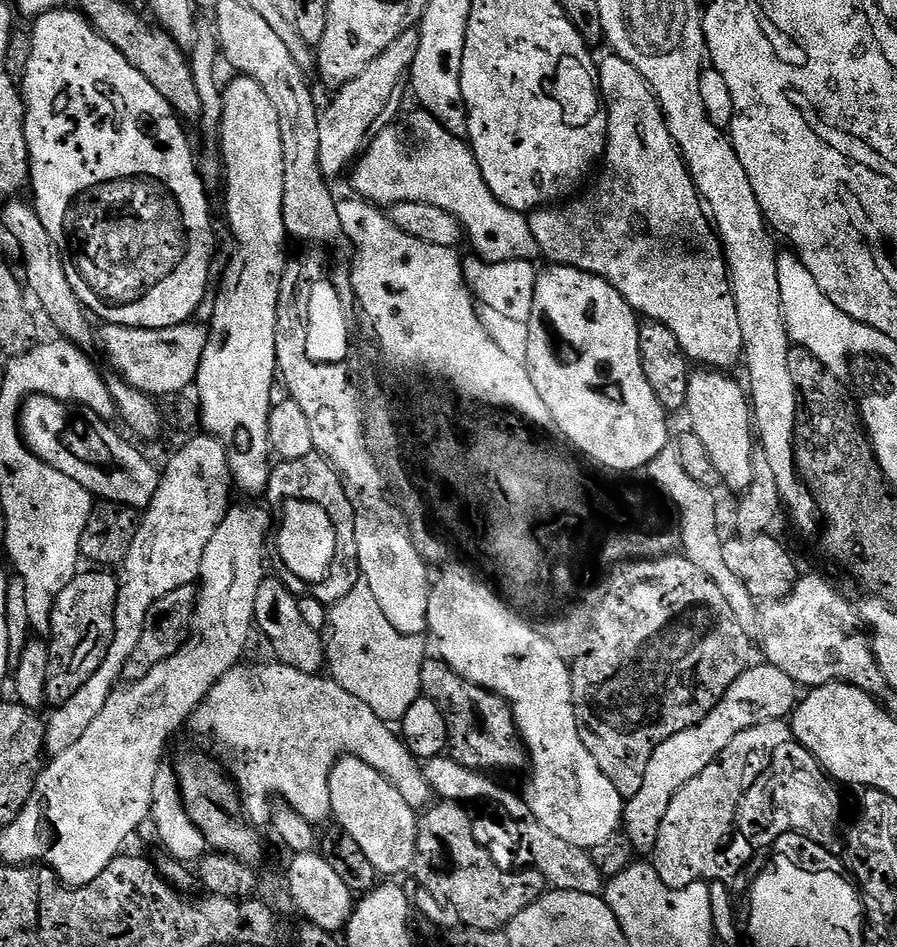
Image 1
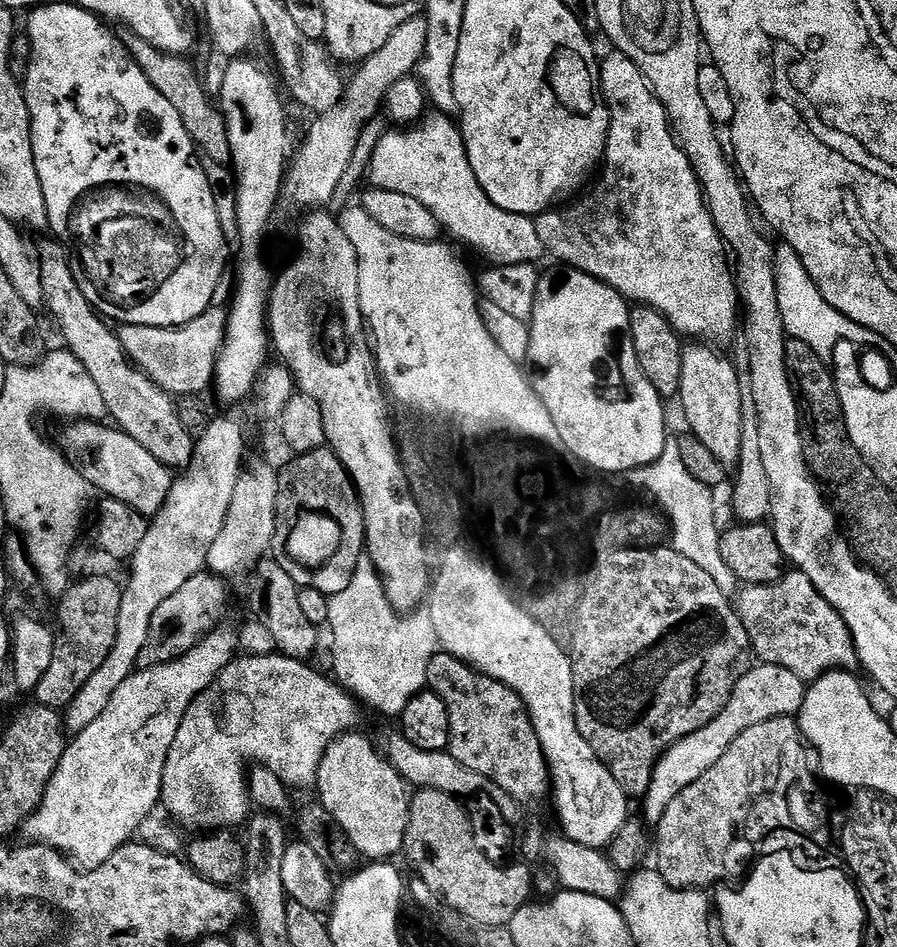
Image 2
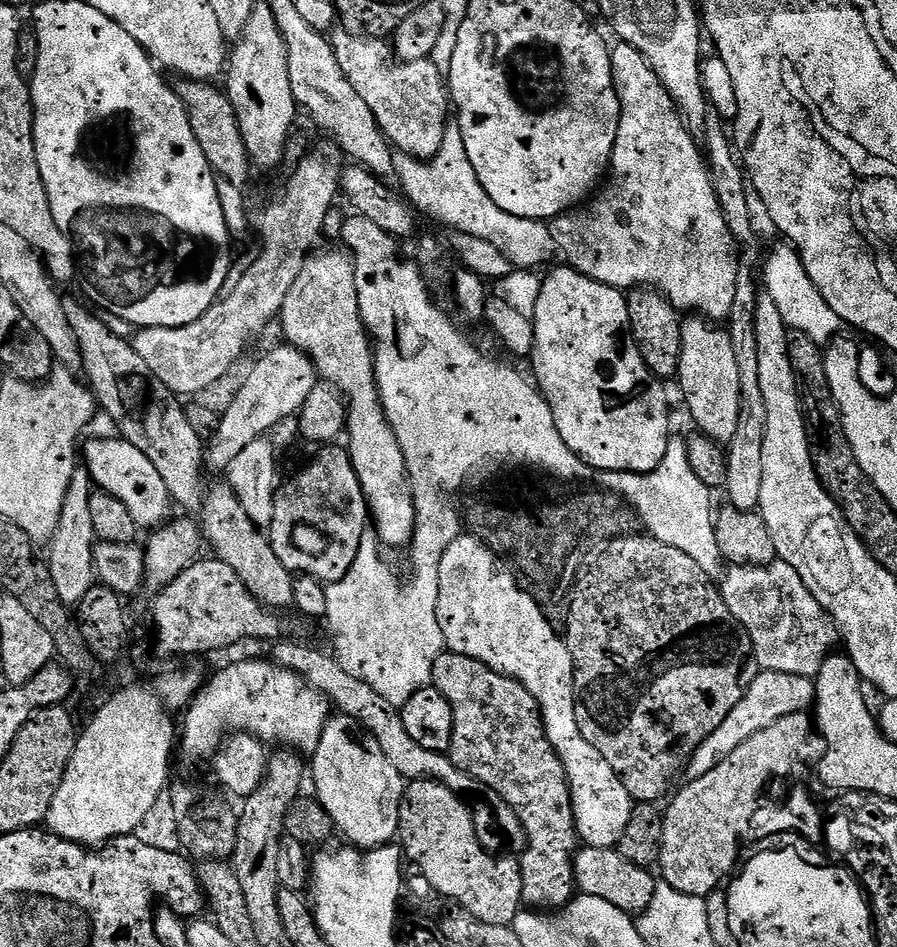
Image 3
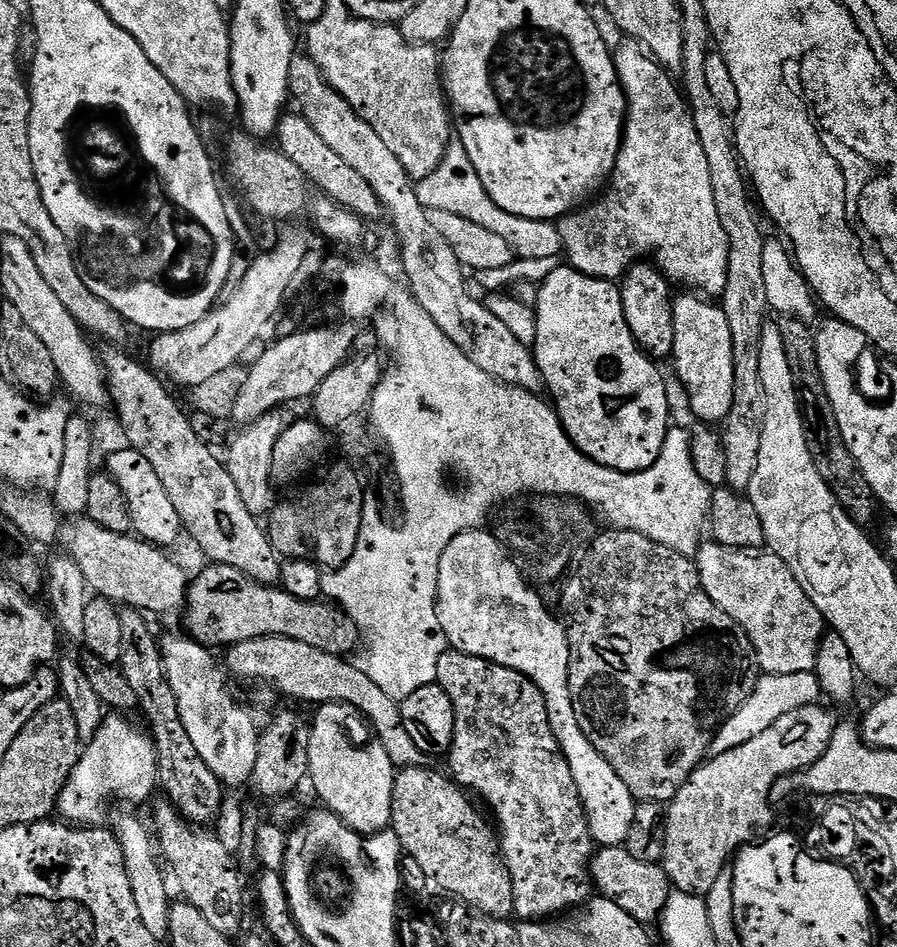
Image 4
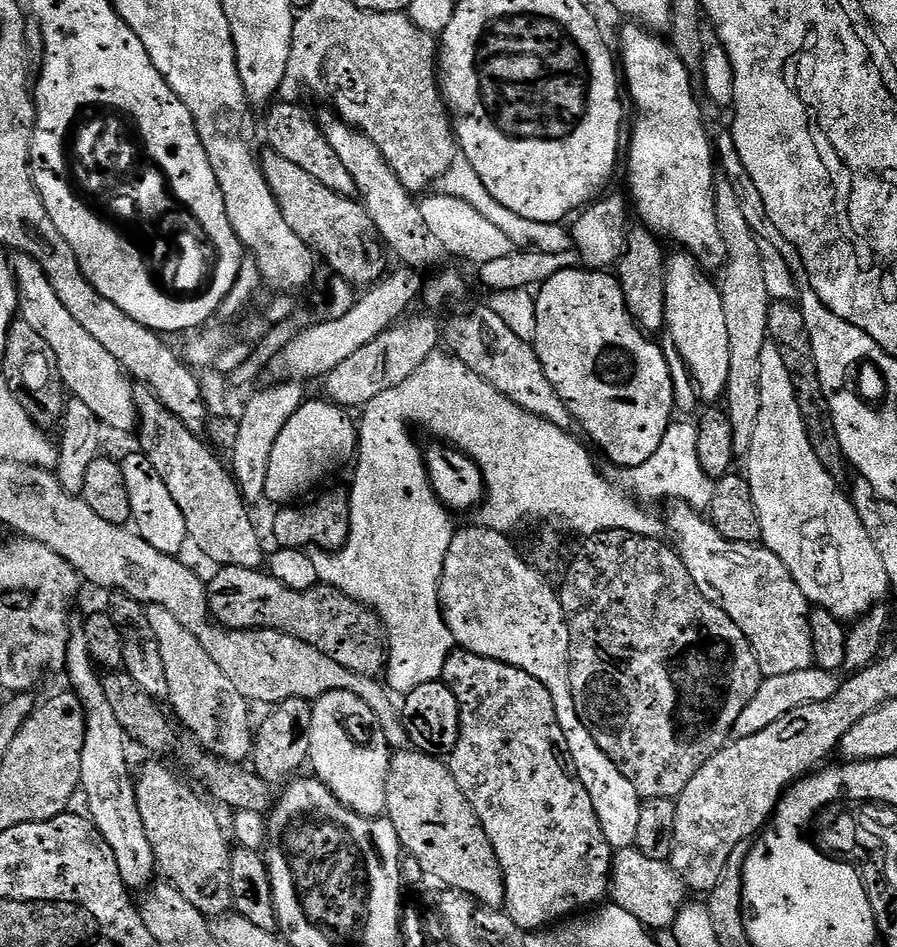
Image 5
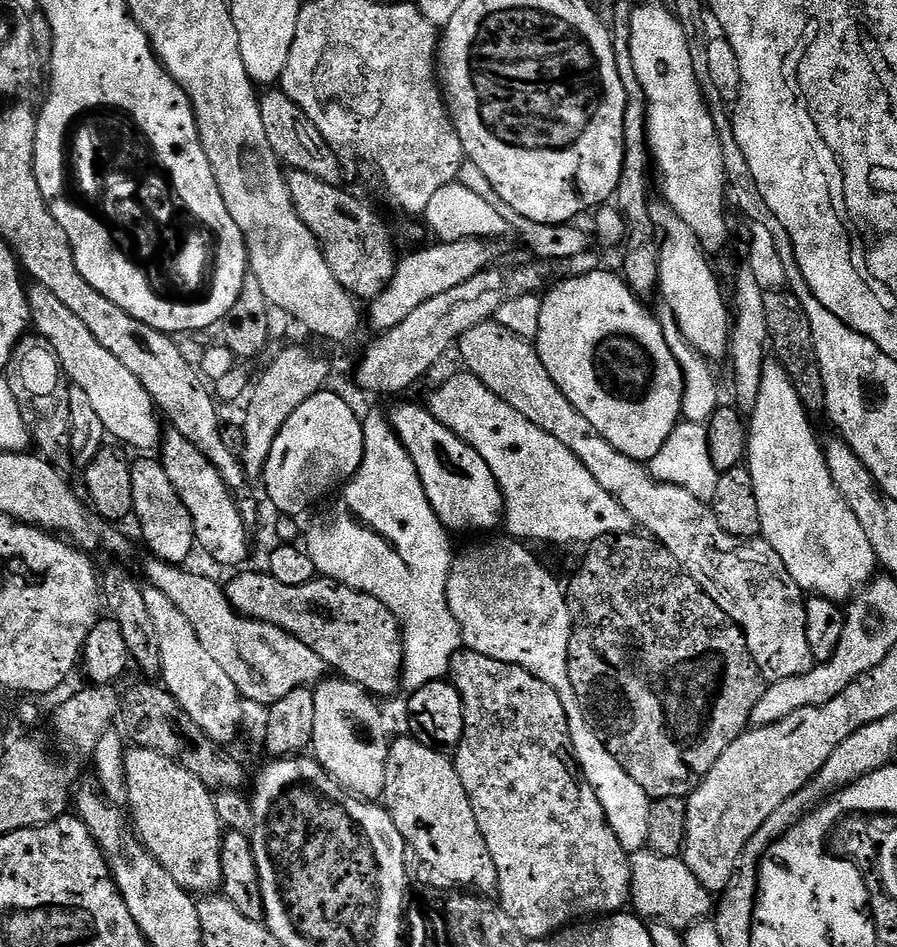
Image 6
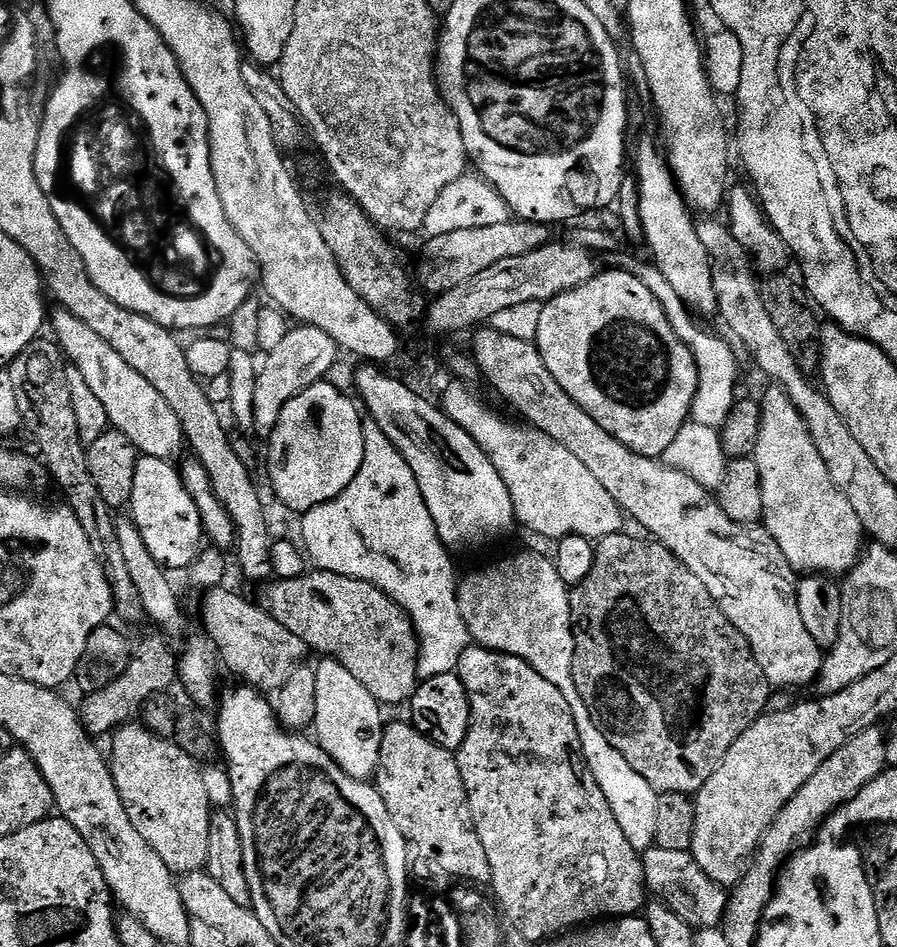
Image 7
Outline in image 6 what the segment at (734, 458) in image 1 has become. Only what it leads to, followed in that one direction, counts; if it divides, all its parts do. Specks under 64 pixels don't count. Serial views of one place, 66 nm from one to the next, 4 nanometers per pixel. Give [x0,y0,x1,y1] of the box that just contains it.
[649,200,730,362]

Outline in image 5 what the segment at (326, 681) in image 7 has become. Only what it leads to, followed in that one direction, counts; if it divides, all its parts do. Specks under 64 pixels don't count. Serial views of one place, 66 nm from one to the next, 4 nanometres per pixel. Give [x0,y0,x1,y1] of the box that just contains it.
[310,690,393,818]

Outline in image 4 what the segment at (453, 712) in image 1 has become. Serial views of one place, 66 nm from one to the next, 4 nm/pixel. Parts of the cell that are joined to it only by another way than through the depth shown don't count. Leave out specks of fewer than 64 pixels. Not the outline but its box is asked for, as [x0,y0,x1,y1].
[436,650,594,922]

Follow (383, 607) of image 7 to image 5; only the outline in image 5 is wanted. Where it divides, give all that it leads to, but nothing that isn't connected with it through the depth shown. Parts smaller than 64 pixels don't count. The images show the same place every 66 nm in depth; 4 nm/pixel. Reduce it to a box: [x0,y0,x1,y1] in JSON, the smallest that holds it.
[207,564,388,677]

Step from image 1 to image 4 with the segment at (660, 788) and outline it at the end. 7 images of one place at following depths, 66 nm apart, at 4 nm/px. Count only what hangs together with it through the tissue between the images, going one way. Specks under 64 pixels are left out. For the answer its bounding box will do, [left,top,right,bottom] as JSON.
[710,672,821,756]

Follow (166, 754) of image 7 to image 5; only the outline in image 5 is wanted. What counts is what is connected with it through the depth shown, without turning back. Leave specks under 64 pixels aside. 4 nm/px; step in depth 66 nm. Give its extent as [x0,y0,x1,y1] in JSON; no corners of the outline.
[136,764,233,918]

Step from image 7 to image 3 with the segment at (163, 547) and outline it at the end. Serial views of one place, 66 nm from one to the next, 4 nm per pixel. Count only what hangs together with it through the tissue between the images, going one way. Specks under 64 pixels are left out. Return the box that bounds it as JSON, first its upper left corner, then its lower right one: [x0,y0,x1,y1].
[83,438,174,530]

